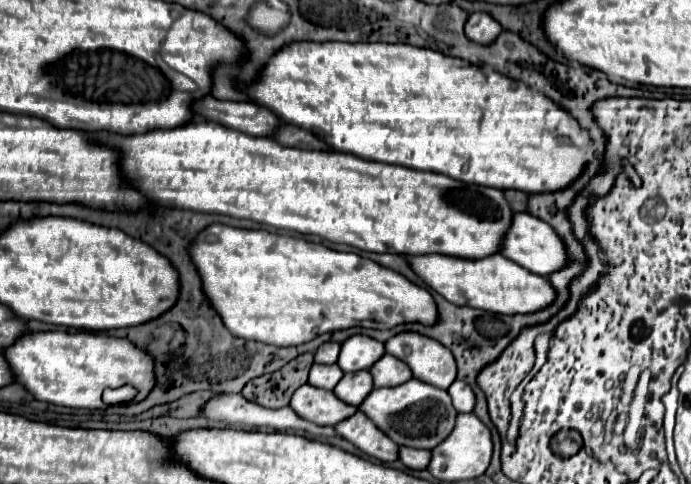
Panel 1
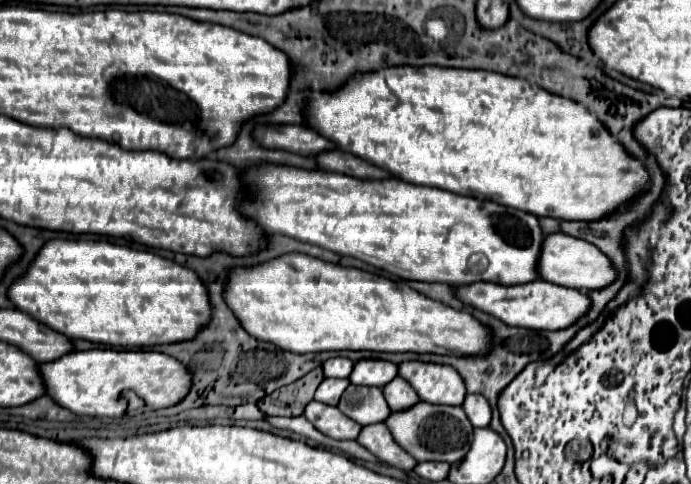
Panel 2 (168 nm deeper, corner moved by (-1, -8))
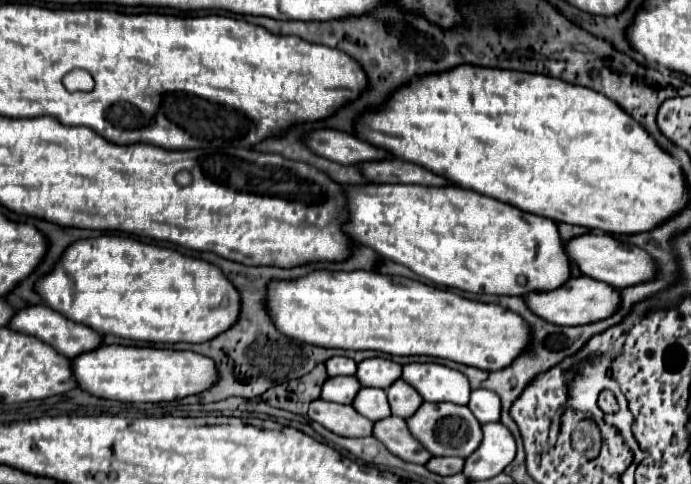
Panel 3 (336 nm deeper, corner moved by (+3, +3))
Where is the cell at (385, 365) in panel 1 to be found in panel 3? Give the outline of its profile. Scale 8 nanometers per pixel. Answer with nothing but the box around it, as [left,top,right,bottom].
[387,379,423,419]

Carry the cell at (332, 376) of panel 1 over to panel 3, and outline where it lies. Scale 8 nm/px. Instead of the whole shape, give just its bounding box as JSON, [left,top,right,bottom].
[321,377,359,403]

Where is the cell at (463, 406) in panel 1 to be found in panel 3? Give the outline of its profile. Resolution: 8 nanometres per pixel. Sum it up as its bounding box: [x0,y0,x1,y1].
[469,389,501,423]

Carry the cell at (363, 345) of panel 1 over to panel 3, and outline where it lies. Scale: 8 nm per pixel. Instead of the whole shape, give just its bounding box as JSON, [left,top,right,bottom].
[355,357,401,389]

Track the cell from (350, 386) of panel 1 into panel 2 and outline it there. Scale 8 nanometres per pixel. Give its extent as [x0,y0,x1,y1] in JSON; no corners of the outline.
[337,384,391,426]

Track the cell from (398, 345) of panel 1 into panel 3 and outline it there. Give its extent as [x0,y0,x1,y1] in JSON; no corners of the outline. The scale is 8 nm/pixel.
[403,363,469,405]

